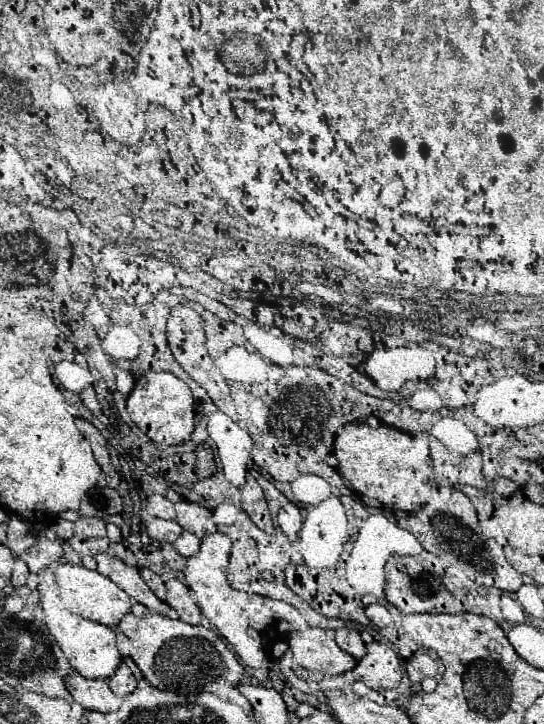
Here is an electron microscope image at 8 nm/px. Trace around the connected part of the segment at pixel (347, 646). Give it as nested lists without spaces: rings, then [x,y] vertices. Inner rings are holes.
[[[339,628],[339,630],[335,630],[335,642],[353,660],[359,660],[365,654],[365,646],[363,646],[359,634],[355,630],[351,630],[351,628]]]

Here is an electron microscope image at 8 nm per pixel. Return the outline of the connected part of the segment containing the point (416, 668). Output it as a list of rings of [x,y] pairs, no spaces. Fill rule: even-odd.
[[[415,652],[409,660],[407,660],[407,676],[411,682],[421,682],[423,678],[433,678],[437,674],[435,670],[435,662],[429,654],[423,652]]]

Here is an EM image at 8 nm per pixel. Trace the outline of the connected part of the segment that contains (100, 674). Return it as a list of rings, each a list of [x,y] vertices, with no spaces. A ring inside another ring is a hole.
[[[45,568],[41,574],[39,574],[39,586],[37,590],[41,592],[41,600],[39,600],[39,606],[43,610],[43,616],[45,616],[45,624],[51,632],[51,636],[55,638],[57,646],[61,648],[63,656],[67,658],[71,670],[75,670],[79,676],[83,678],[109,678],[117,664],[121,662],[121,656],[115,648],[115,634],[109,626],[103,626],[103,624],[97,624],[93,620],[87,620],[83,616],[77,616],[69,610],[65,610],[61,606],[61,600],[59,600],[59,592],[57,592],[57,582],[55,582],[55,574],[51,568]]]

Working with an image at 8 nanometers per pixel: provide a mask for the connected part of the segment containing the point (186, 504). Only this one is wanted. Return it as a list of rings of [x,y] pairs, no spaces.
[[[179,500],[175,504],[175,520],[177,524],[181,524],[181,530],[193,532],[197,538],[203,538],[205,534],[215,530],[215,522],[213,522],[213,514],[211,510],[189,502],[189,500]]]

